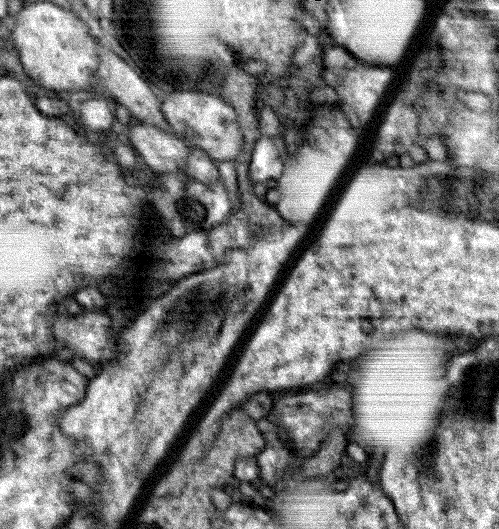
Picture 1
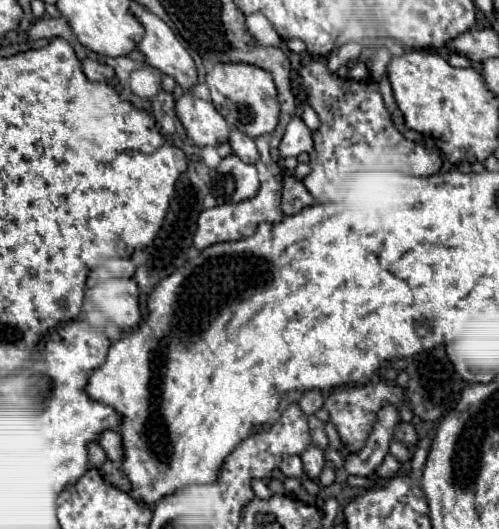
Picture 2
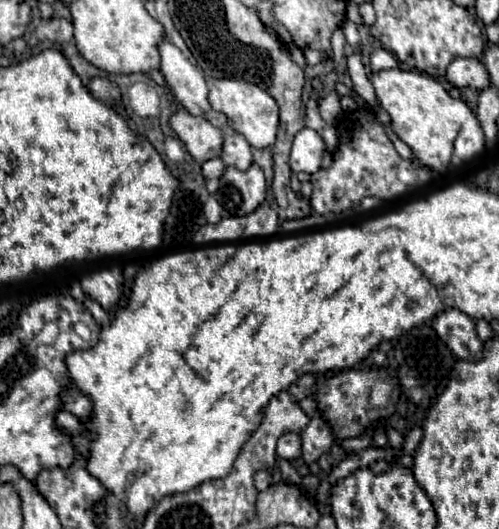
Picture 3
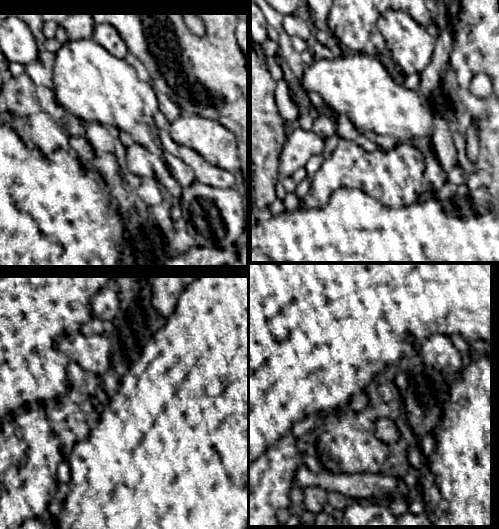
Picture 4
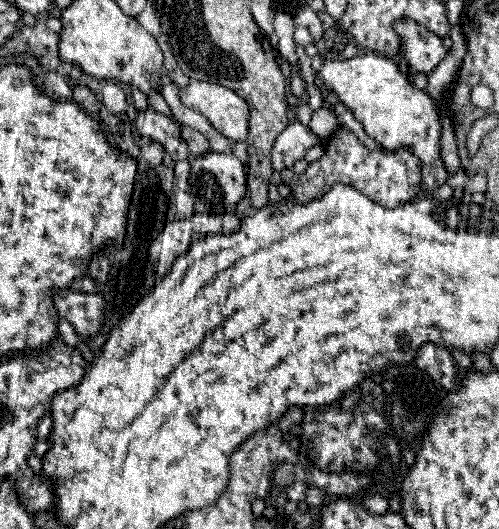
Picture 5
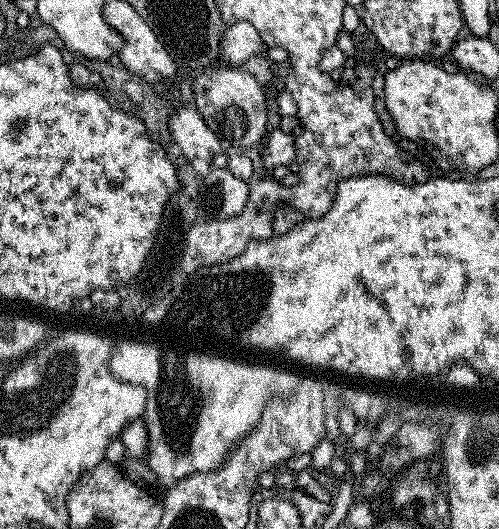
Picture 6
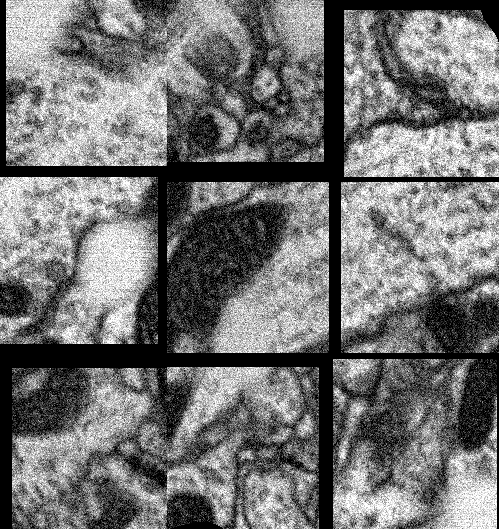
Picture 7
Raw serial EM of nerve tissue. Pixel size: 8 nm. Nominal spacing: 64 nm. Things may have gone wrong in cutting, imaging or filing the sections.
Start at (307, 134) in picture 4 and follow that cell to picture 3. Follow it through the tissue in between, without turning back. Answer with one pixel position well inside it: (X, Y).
(307, 152)

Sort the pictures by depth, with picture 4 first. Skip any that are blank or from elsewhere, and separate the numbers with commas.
4, 5, 3, 1, 2, 6, 7

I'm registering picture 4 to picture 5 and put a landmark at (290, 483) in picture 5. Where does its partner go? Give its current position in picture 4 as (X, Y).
(311, 490)

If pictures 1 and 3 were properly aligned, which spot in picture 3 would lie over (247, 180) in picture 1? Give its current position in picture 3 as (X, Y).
(284, 171)

